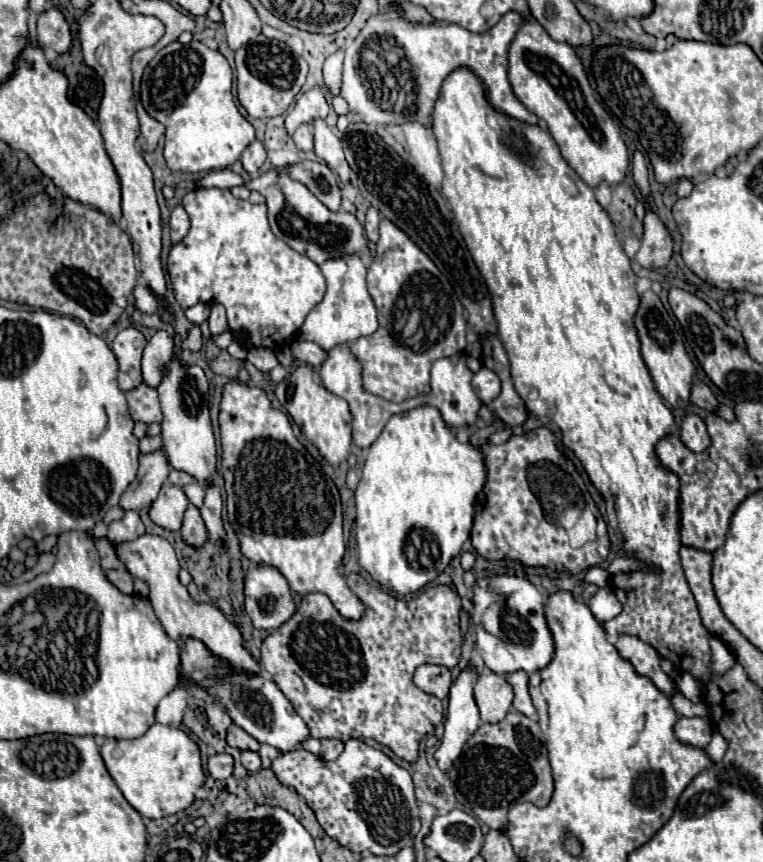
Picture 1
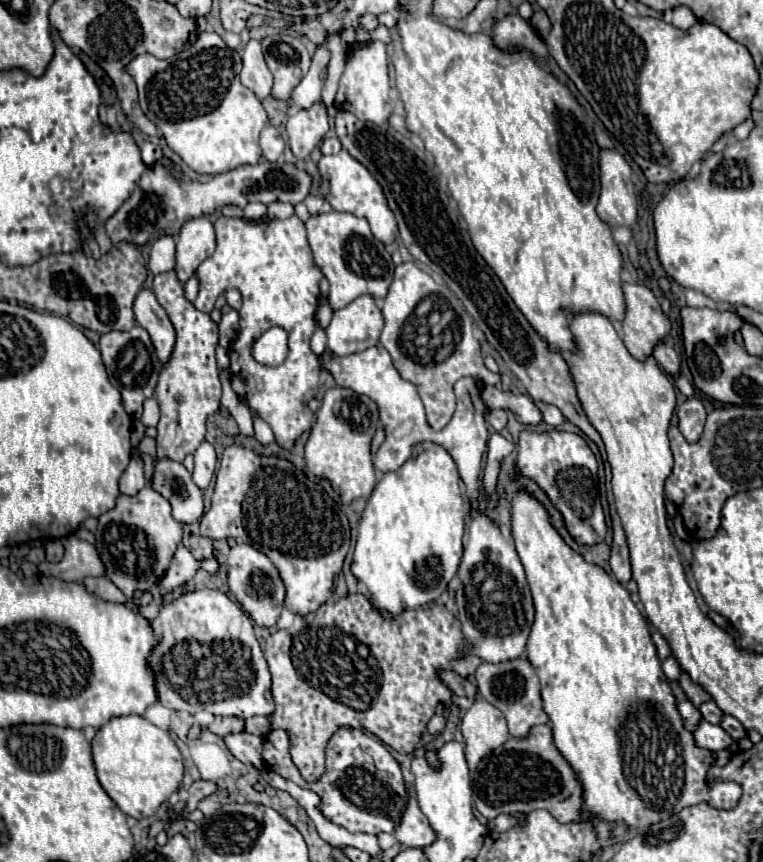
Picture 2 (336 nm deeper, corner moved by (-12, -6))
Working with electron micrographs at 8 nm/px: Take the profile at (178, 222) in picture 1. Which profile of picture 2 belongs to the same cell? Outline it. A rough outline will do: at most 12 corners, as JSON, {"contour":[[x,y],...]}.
{"contour":[[185,221],[175,273],[185,283],[213,251],[213,223]]}

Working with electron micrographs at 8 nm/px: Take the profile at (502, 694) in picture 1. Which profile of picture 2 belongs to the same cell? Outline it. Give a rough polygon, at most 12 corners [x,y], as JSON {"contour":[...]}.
{"contour":[[477,699],[461,721],[465,757],[481,757],[511,737],[503,713]]}

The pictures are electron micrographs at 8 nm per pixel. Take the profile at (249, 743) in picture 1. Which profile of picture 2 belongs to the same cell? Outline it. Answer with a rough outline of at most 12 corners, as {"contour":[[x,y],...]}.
{"contour":[[215,717],[209,731],[225,737],[227,733],[245,731],[237,717]]}

